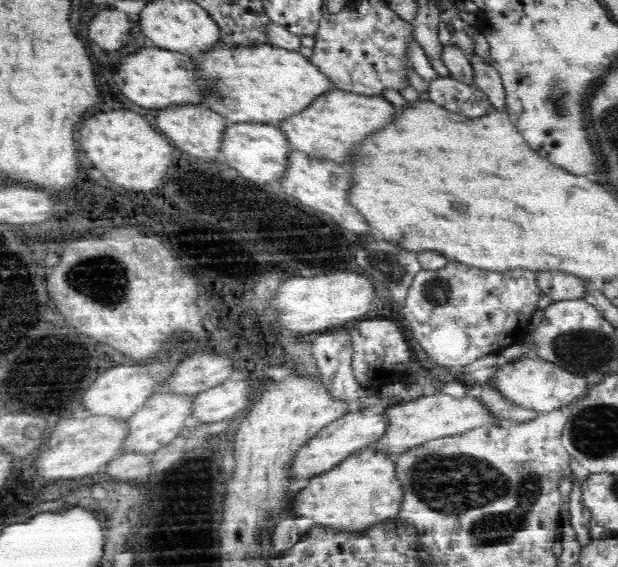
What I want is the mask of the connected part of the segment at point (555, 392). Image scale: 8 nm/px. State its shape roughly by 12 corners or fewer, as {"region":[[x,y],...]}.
{"region":[[532,355],[502,360],[487,382],[509,404],[551,412],[589,388]]}

